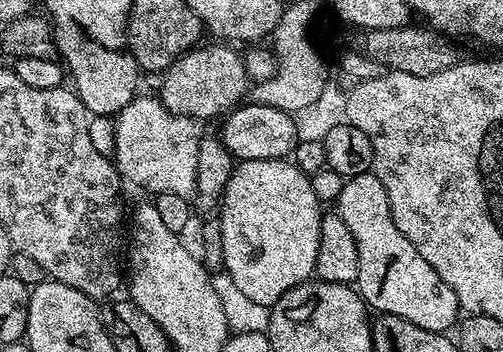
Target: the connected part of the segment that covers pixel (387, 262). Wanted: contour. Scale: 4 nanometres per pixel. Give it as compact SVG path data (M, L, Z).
M373 172L346 179L344 188L340 188L336 212L342 217L344 224L348 224L352 240L356 240L356 252L360 252L360 272L356 289L371 311L400 316L404 320L412 320L412 324L420 328L439 332L449 331L449 326L451 325L451 329L459 321L460 307L456 292L452 292L452 288L448 288L448 284L444 284L444 280L436 276L436 268L432 268L432 264L428 264L428 260L424 260L424 256L420 256L420 252L412 248L412 240L408 240L408 236L404 236L400 228L396 228L388 204L388 192L384 192L384 184L380 184Z

